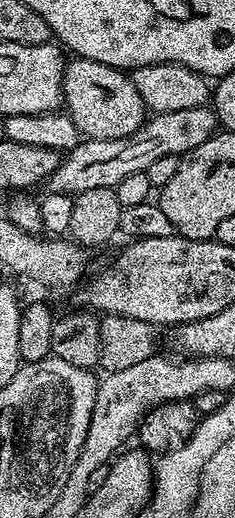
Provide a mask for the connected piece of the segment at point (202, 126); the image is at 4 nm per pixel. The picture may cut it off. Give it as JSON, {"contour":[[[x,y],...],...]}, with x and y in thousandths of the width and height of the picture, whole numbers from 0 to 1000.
{"contour":[[[860,203],[817,207],[804,214],[719,214],[630,224],[579,257],[519,272],[340,270],[332,280],[281,290],[226,338],[200,344],[196,371],[315,376],[345,369],[396,369],[396,361],[485,365],[515,353],[515,346],[570,334],[621,334],[634,315],[689,307],[698,299],[766,305],[783,295],[821,292],[821,284],[855,284],[855,276],[872,276],[872,268],[902,264],[932,247],[932,228],[915,224],[911,208]]]}

